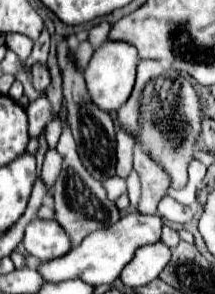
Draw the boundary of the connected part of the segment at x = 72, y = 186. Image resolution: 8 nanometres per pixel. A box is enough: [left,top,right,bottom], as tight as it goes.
[54,119,120,247]

